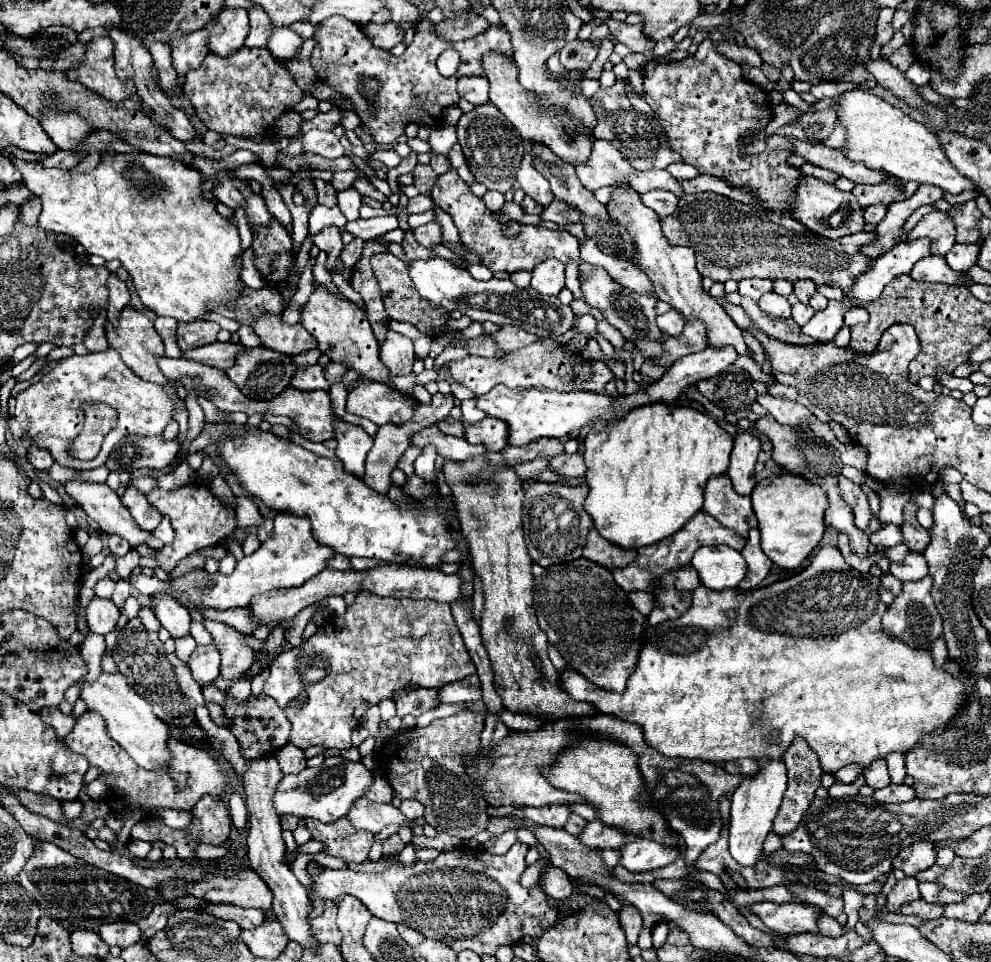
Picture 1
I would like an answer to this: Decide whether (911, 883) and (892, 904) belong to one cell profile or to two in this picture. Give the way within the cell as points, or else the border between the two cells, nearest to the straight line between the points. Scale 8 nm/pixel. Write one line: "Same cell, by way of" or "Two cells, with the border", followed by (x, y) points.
Same cell, by way of (902, 894)

